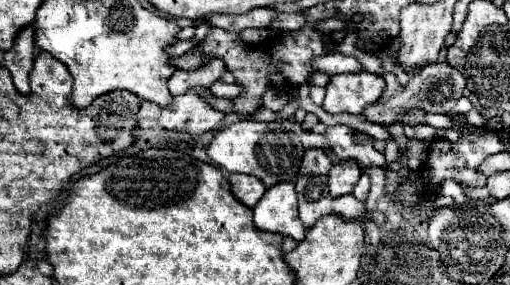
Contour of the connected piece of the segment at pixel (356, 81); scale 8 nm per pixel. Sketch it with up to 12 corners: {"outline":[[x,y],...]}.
{"outline":[[371,72],[335,74],[323,110],[361,114],[377,102],[385,80]]}

